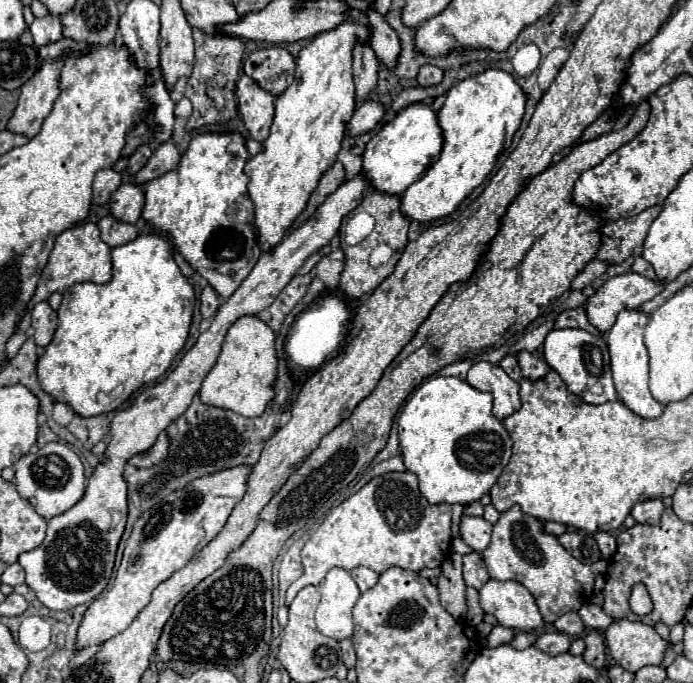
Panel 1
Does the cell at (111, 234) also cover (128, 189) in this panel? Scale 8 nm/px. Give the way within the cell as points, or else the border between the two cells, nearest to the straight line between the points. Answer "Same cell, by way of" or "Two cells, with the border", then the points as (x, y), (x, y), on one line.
Two cells, with the border (111, 213), (112, 216), (114, 216), (114, 218), (117, 218), (122, 222), (138, 225)

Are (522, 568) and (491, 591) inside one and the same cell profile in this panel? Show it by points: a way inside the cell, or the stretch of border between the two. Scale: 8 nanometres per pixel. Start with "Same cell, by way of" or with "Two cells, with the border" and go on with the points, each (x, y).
Two cells, with the border (491, 579), (501, 581), (514, 580), (514, 582), (519, 582), (522, 586), (525, 586), (534, 597), (536, 606), (538, 606), (546, 625)

